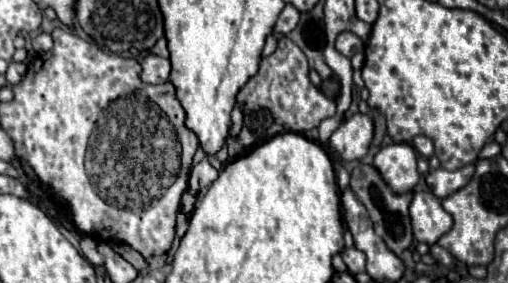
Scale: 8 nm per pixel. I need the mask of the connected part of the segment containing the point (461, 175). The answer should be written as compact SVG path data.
M465 165L461 169L455 169L455 171L447 171L443 167L439 169L433 169L427 173L425 181L429 185L429 189L439 197L439 199L445 199L447 195L459 191L459 187L465 187L471 179L475 171L475 165Z

